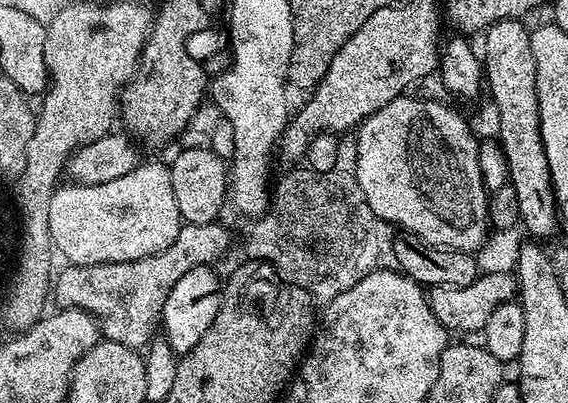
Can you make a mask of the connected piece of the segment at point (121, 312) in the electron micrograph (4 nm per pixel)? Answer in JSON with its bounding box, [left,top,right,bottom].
[53,221,231,349]

